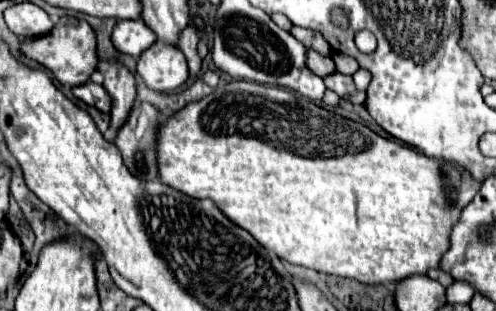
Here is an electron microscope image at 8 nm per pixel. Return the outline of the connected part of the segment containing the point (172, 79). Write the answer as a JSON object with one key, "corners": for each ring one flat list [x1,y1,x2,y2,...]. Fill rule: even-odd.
{"corners":[[154,42,146,52,140,54,136,72,144,84,156,92,176,90,188,78,184,54,178,48,160,42]]}

